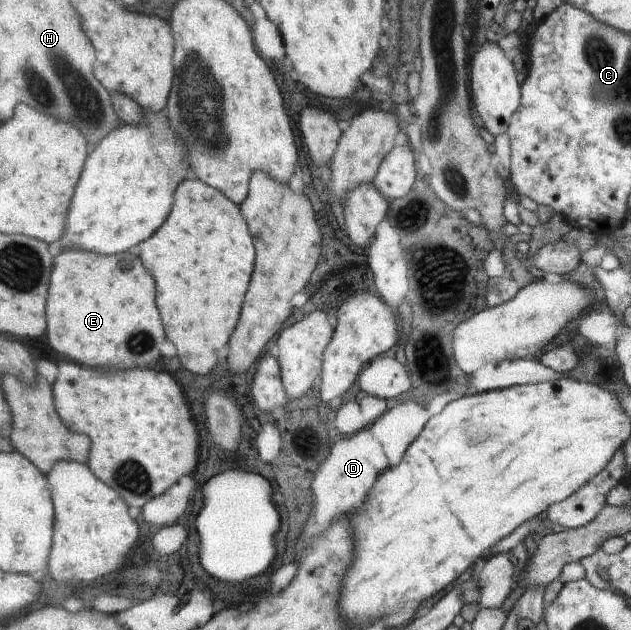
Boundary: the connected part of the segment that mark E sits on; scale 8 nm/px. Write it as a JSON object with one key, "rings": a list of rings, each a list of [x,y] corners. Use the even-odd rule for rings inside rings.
{"rings":[[[54,248],[45,337],[59,355],[65,355],[71,362],[81,363],[87,368],[124,370],[153,365],[161,355],[159,347],[165,339],[165,333],[155,305],[155,281],[151,273],[145,271],[136,252],[107,255],[79,248]]]}

